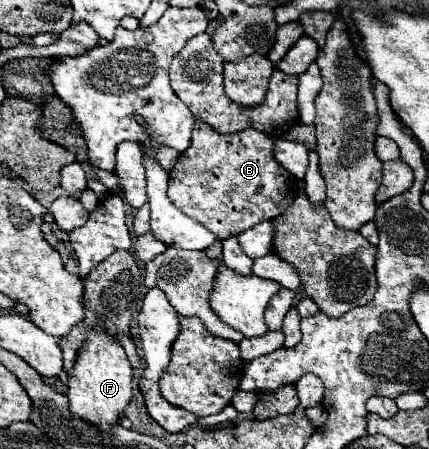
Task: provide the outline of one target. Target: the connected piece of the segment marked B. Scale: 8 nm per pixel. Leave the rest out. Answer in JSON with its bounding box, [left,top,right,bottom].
[168,121,298,239]

